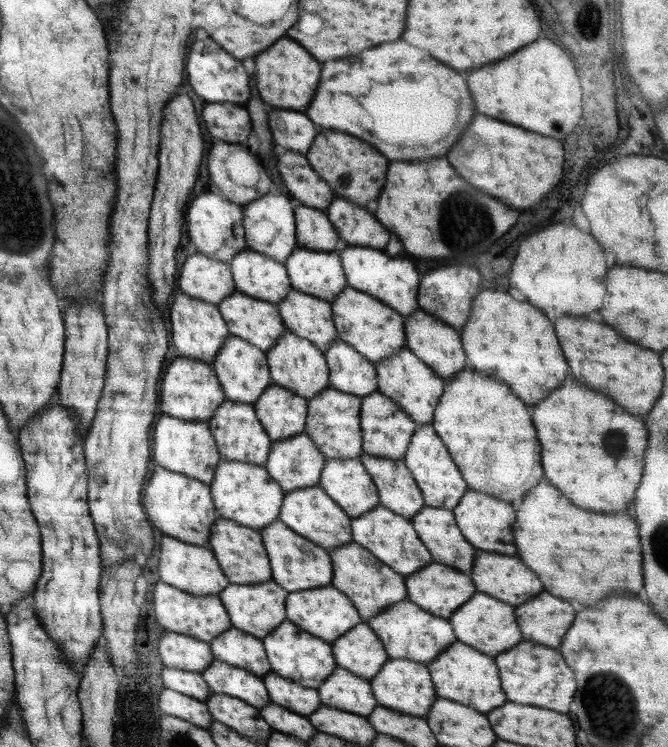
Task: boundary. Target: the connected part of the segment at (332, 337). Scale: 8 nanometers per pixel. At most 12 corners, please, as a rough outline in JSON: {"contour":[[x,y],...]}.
{"contour":[[293,289],[284,329],[325,352],[338,338],[330,303]]}

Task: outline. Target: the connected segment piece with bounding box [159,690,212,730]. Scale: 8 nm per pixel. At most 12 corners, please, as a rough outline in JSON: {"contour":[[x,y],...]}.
{"contour":[[161,690],[159,710],[205,730],[212,723],[205,703]]}

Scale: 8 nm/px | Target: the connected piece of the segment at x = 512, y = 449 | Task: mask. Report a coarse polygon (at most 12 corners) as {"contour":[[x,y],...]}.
{"contour":[[459,372],[430,425],[471,491],[517,502],[543,476],[531,416]]}

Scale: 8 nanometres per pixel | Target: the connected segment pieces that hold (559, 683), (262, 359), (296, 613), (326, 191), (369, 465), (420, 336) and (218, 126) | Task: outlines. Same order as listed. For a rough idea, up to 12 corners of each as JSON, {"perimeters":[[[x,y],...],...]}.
{"perimeters":[[[522,640],[495,656],[509,702],[563,714],[575,692],[558,651]],[[233,335],[211,366],[225,398],[254,404],[271,384],[265,353]],[[331,586],[287,594],[286,619],[331,643],[359,624]],[[286,150],[277,168],[291,197],[324,212],[333,192],[305,155]],[[358,459],[379,505],[409,521],[424,507],[403,459]],[[420,309],[405,347],[445,380],[463,370],[458,333]],[[207,104],[201,120],[221,142],[241,145],[249,116],[235,104]]]}

